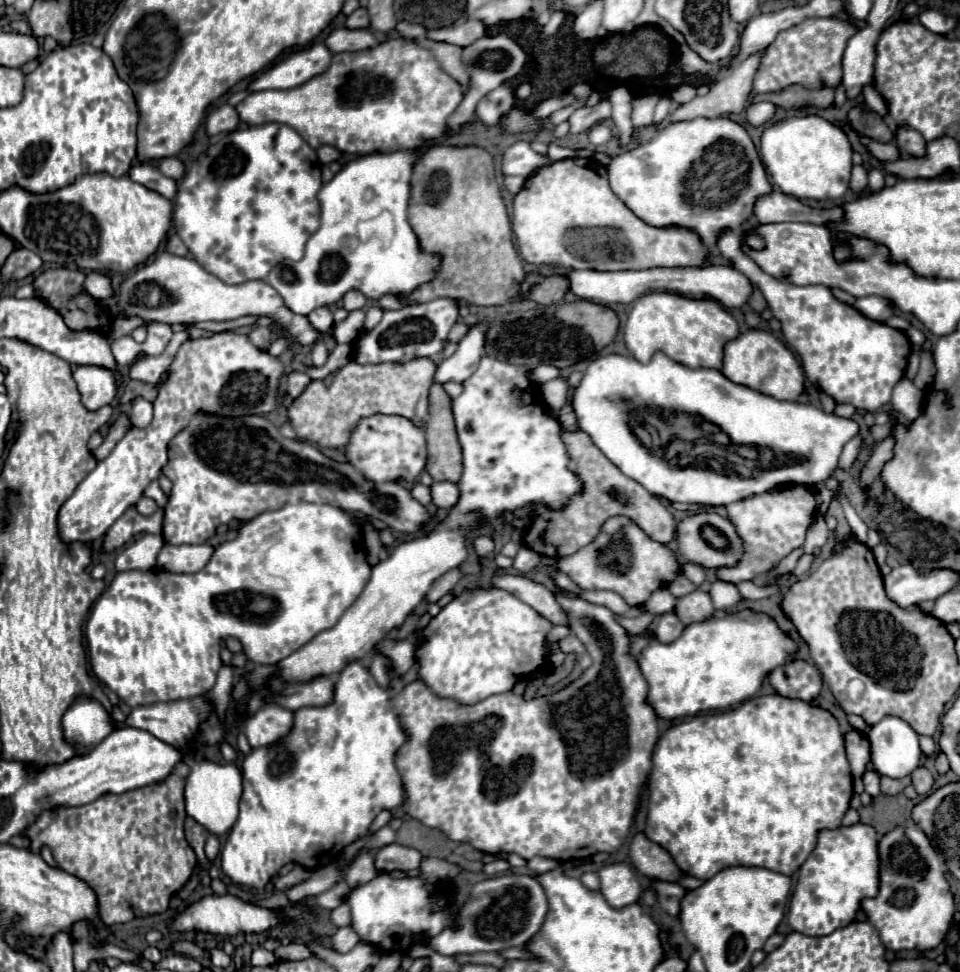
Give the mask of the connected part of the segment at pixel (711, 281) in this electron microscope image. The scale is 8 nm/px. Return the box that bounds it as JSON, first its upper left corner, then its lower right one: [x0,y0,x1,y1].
[566,266,752,308]

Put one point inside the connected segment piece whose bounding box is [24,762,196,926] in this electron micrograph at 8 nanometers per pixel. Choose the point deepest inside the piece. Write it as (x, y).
(100, 842)

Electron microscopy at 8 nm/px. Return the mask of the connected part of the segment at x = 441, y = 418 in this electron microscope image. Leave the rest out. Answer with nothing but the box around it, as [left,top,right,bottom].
[426,384,462,480]

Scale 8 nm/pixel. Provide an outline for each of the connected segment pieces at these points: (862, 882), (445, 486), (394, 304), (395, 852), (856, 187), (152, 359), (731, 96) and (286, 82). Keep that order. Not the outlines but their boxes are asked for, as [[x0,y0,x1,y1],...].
[[788,824,878,936],[430,482,460,508],[376,294,404,310],[376,844,424,872],[850,166,868,194],[130,330,188,384],[668,52,762,122],[250,42,332,92]]

